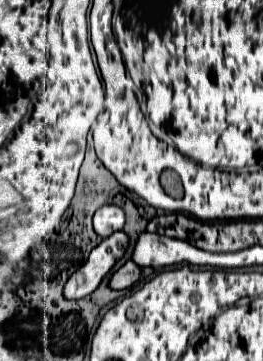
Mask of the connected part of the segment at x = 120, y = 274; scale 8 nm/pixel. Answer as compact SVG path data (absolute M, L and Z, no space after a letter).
M127 260L117 272L111 274L109 278L109 288L113 290L125 290L125 288L131 288L141 276L141 268L133 262L133 260Z

